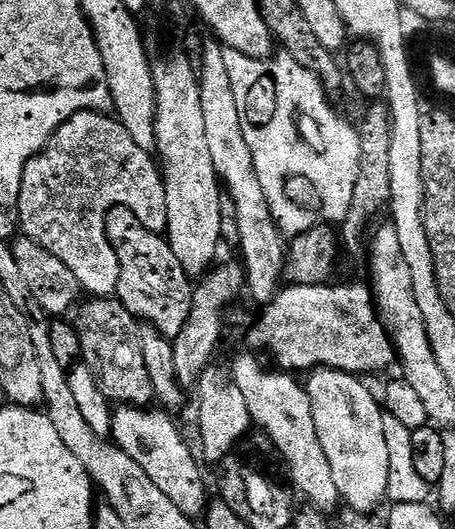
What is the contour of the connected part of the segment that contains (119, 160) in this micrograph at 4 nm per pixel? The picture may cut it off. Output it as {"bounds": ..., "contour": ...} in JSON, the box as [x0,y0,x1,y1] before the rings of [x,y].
{"bounds":[17,112,167,298],"contour":[[[106,112],[73,114],[49,138],[49,142],[25,167],[21,178],[17,224],[22,235],[39,243],[76,275],[82,291],[95,298],[111,298],[119,287],[117,254],[107,237],[105,218],[111,208],[125,206],[141,218],[141,226],[163,234],[167,230],[167,207],[163,173],[156,157],[133,142],[119,119]]]}

